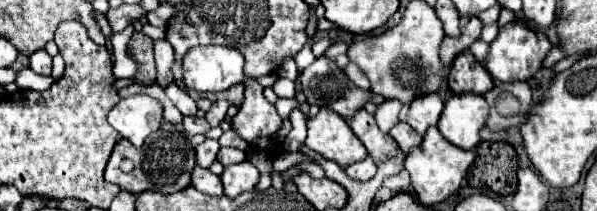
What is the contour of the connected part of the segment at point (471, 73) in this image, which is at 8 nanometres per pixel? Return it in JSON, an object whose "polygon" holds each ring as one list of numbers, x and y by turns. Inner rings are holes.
{"polygon":[[464,50,464,54,458,54,452,62,452,70,448,76,448,86,452,92,472,92,472,94,486,94,492,90,494,82,488,70,478,62,470,50]]}

